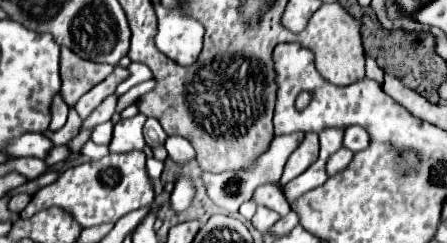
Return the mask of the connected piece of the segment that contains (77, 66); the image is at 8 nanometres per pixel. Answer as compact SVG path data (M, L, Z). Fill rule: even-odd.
M61 49L61 97L73 107L89 89L101 83L113 71L111 65L99 65L93 61L79 59L73 51Z

